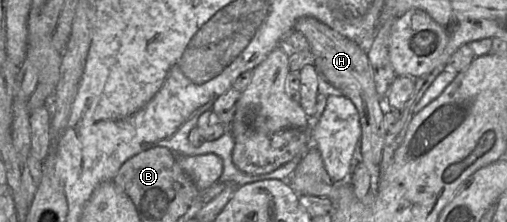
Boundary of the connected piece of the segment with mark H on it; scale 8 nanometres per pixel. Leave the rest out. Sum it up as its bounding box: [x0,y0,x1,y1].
[294,16,386,164]

